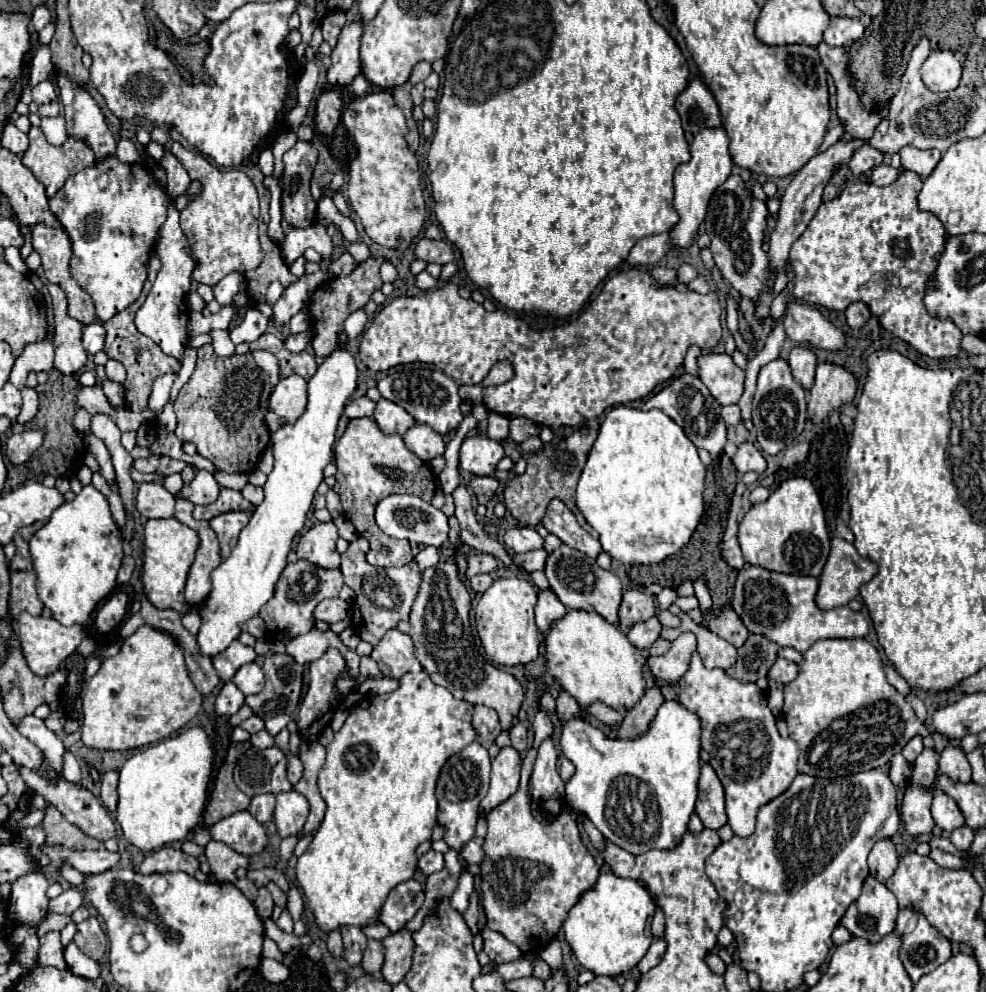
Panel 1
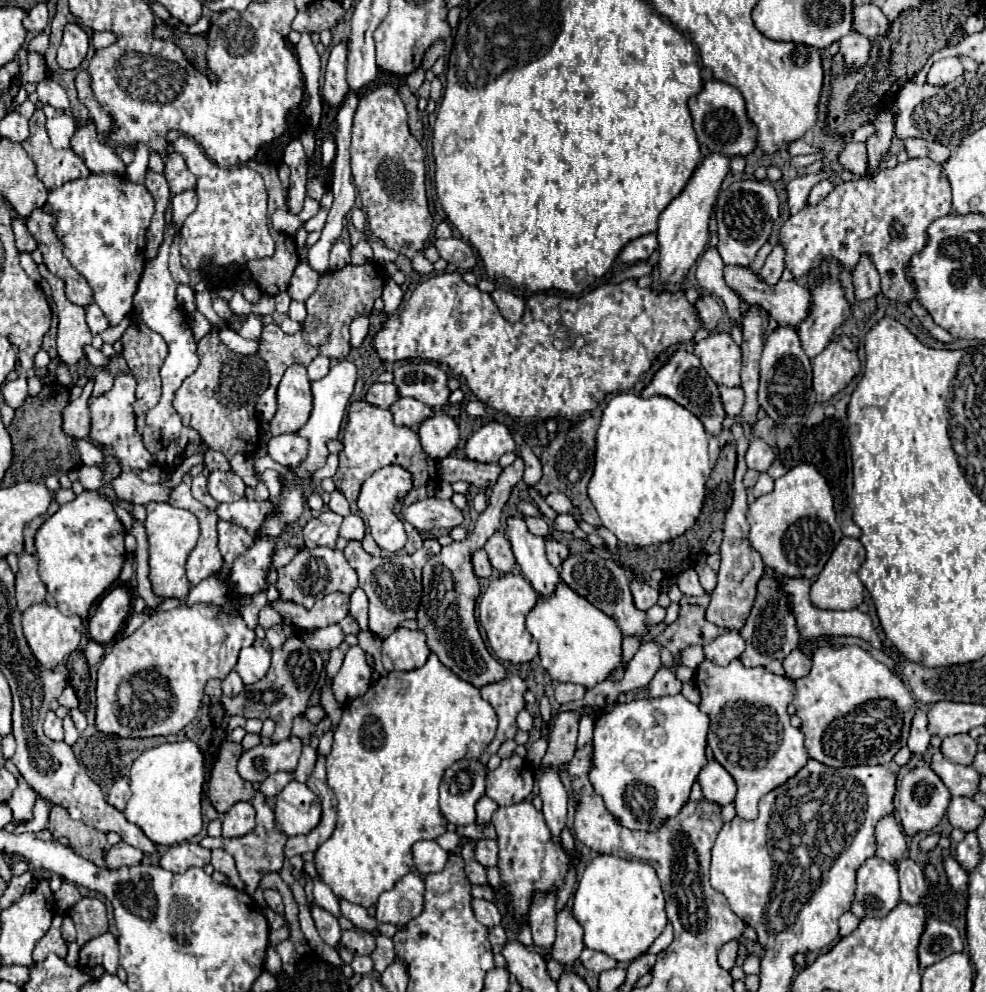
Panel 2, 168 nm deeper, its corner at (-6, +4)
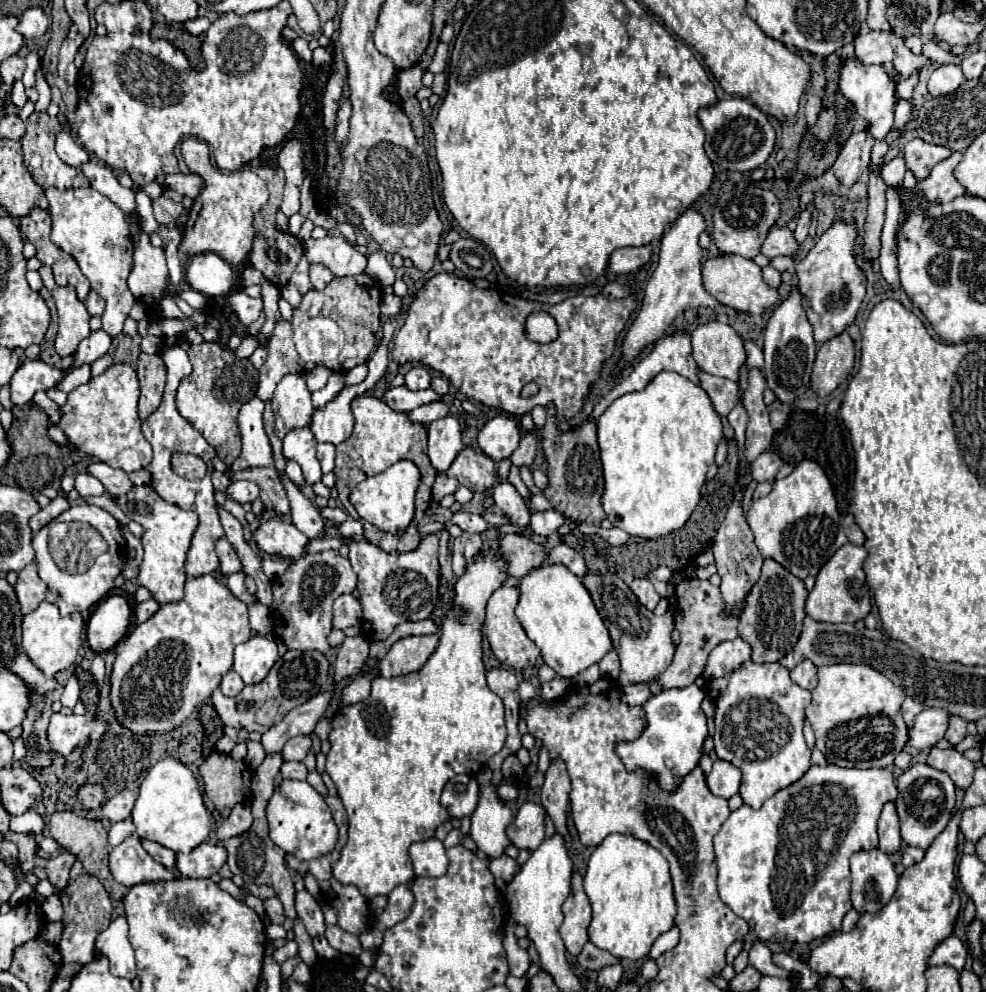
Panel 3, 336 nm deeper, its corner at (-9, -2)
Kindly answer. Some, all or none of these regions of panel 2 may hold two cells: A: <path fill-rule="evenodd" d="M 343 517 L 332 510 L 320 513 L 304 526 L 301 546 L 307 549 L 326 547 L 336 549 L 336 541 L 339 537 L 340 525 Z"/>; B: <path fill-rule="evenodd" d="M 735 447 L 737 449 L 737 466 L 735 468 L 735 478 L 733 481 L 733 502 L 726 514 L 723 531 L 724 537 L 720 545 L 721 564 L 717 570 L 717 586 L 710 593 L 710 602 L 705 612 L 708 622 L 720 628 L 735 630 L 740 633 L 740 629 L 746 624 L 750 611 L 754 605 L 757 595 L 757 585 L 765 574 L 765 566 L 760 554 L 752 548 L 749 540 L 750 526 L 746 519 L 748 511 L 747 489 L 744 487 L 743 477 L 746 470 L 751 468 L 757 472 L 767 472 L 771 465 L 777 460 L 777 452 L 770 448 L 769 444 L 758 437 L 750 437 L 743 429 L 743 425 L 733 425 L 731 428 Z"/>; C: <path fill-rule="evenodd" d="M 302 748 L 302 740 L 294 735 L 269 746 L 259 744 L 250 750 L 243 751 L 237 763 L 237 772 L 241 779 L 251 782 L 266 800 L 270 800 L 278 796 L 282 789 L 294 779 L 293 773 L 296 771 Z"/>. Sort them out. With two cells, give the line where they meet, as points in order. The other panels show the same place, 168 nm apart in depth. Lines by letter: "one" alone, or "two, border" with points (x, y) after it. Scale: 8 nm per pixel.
A: one
B: two, border (750, 437), (744, 455), (744, 461), (748, 468)
C: two, border (292, 773), (290, 771), (276, 771), (269, 775), (258, 787)

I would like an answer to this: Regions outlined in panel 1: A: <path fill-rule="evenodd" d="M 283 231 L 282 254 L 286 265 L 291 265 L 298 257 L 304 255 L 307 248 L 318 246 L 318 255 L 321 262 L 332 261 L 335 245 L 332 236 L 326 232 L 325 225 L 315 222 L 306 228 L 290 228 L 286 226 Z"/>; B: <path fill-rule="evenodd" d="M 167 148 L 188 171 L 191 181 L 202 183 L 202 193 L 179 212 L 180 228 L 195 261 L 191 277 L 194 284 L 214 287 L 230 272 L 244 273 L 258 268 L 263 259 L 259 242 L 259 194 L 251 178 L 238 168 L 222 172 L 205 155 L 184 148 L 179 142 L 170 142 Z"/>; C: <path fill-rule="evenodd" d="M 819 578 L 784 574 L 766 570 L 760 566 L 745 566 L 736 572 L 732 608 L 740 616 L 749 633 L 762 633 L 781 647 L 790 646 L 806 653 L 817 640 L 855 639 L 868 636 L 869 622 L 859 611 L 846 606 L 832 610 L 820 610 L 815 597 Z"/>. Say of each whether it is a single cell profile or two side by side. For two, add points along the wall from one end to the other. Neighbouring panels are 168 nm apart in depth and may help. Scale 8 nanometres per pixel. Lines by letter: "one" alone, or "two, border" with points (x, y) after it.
A: one
B: one
C: one

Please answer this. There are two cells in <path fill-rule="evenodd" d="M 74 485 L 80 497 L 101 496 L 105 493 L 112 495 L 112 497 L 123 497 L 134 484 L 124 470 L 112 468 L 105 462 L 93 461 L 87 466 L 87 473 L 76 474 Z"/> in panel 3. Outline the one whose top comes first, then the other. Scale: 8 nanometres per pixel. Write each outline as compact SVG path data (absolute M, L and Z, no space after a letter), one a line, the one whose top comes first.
M93 461L87 466L87 473L97 478L112 497L123 497L134 485L124 470L112 468L105 462Z
M89 473L76 474L74 485L80 497L101 496L106 493L103 484Z

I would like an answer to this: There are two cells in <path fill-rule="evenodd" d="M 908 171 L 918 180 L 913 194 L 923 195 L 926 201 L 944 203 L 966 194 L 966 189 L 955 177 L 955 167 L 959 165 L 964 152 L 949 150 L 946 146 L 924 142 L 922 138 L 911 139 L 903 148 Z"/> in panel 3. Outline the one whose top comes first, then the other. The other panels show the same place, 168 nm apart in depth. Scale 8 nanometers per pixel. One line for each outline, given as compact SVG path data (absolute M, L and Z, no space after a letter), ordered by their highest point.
M916 137L904 146L902 154L908 171L911 171L918 181L923 181L931 174L931 169L949 158L951 153L952 150L946 146L924 142L922 138Z
M952 151L951 156L931 169L931 174L923 181L917 181L913 194L923 195L926 201L944 203L966 194L966 189L955 177L955 167L959 165L964 152Z

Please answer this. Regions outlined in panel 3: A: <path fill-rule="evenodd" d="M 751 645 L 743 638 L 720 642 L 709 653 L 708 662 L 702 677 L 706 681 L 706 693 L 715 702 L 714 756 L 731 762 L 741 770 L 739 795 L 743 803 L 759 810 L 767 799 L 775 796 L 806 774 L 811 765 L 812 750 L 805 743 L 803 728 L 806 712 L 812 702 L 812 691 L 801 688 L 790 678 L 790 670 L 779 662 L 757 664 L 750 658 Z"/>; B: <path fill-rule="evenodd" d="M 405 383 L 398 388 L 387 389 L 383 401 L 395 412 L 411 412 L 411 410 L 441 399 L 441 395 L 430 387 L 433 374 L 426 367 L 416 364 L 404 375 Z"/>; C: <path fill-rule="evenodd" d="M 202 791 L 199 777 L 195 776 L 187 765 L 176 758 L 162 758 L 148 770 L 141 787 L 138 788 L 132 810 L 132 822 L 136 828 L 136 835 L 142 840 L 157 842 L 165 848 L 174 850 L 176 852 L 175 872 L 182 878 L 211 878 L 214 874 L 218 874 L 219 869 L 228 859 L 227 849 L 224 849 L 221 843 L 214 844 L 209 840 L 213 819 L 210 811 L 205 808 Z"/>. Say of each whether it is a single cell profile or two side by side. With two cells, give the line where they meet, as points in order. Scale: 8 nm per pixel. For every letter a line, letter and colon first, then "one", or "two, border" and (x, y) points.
A: two, border (750, 659), (746, 660), (737, 669), (731, 670), (721, 677), (706, 681)
B: two, border (404, 385), (413, 390), (429, 387)
C: two, border (208, 840), (203, 841), (188, 853), (180, 851), (176, 853)

